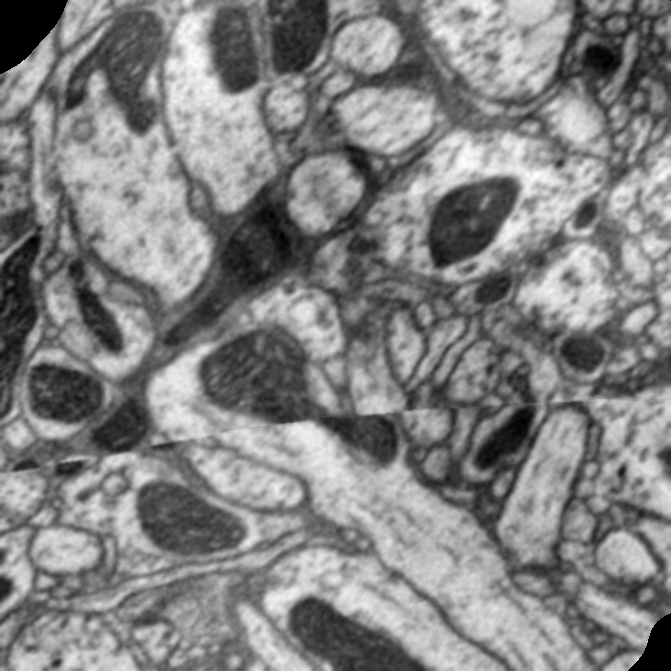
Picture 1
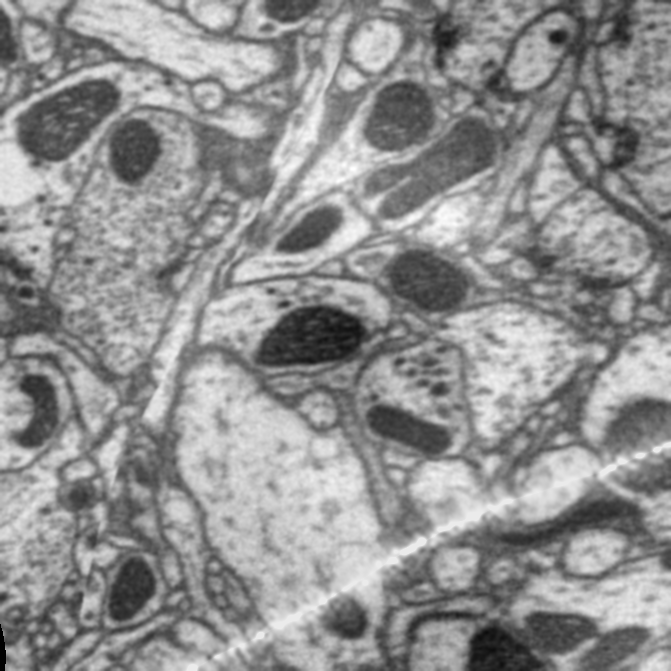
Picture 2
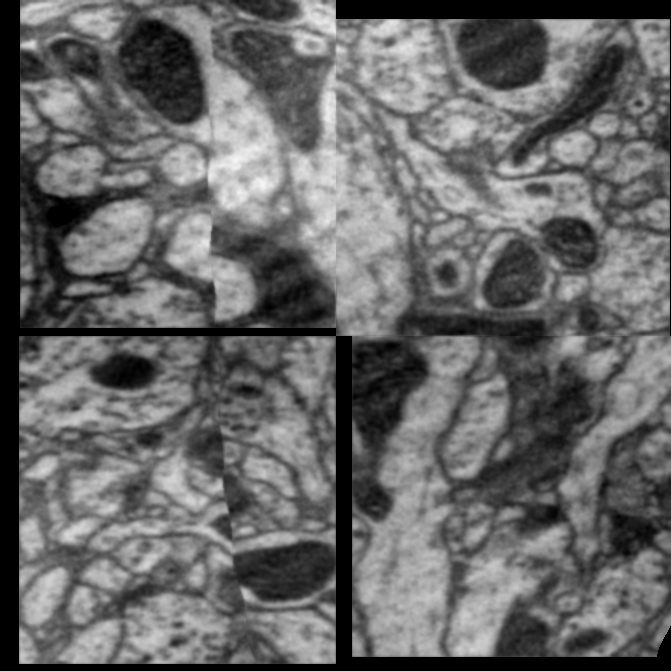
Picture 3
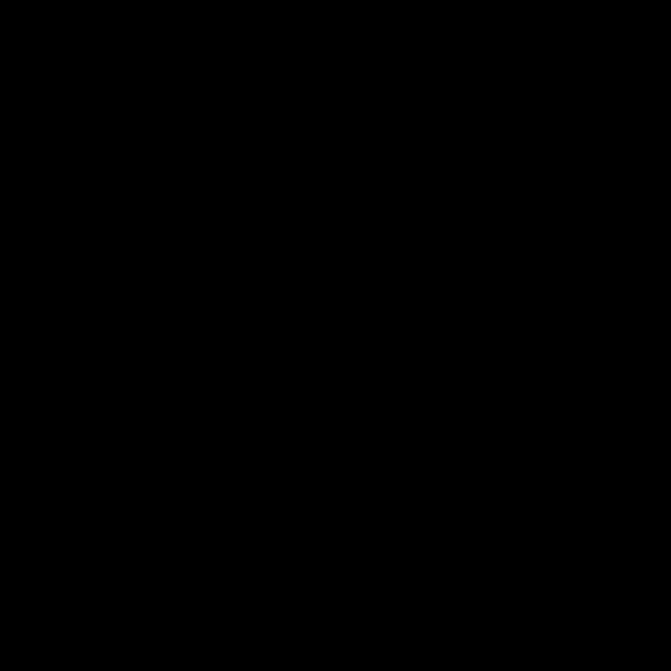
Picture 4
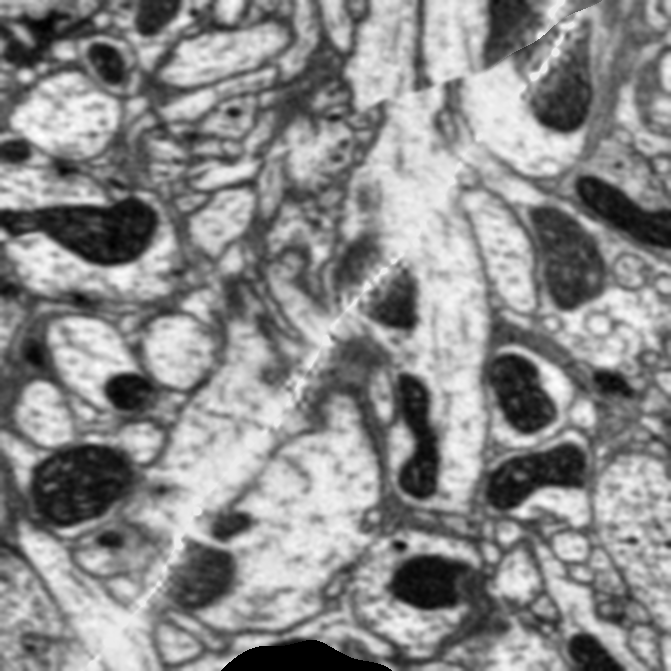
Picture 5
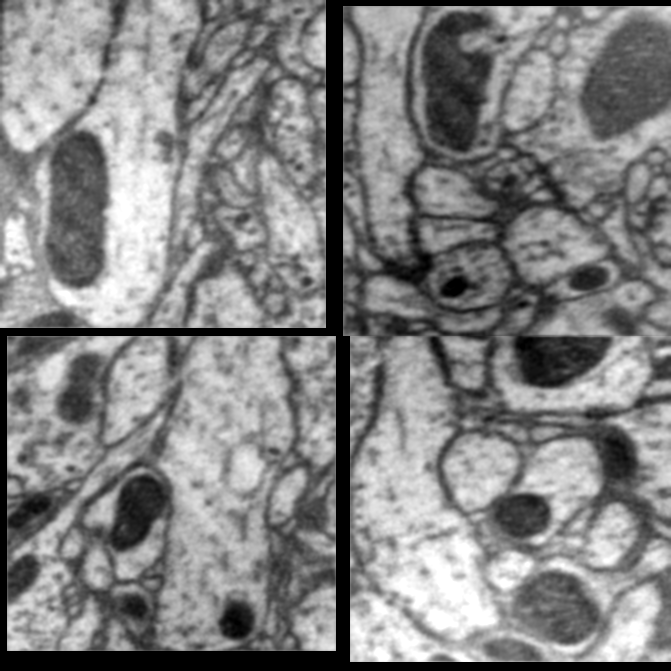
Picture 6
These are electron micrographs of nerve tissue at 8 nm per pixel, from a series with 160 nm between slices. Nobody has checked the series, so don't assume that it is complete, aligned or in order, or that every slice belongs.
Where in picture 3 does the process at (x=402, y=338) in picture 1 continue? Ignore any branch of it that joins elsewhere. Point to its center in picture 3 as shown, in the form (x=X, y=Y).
(x=257, y=466)

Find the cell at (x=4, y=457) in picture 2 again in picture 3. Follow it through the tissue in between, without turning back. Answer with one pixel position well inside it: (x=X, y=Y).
(x=666, y=351)

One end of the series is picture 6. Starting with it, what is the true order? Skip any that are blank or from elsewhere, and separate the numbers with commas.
6, 5, 1, 3, 2

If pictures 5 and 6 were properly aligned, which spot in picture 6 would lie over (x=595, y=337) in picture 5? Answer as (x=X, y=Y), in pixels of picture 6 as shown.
(x=50, y=467)

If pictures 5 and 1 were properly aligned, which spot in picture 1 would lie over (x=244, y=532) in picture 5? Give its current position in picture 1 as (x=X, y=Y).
(x=150, y=98)

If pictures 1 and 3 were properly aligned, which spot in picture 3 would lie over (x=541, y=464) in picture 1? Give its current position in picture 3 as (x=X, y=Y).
(x=259, y=613)

